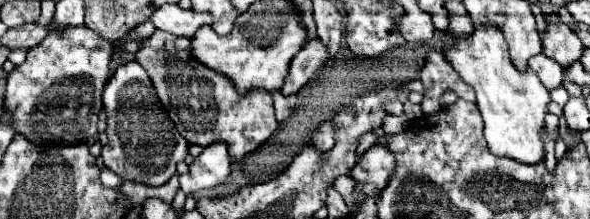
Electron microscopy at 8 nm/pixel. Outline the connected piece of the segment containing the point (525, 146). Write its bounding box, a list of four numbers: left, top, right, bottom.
[442,25,550,165]

